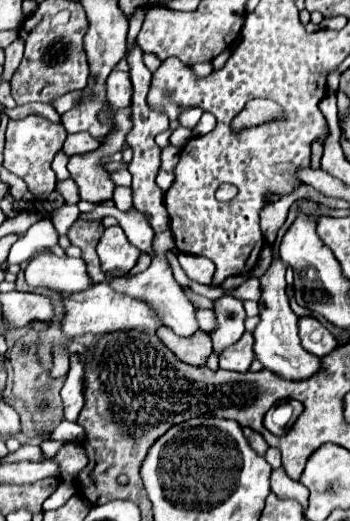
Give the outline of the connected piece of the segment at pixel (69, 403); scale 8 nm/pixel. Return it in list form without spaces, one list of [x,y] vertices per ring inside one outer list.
[[[77,354],[71,355],[69,375],[67,375],[65,385],[61,389],[63,413],[65,413],[65,419],[69,419],[69,421],[75,421],[75,417],[83,405],[84,370],[85,365],[83,365],[81,358]]]

